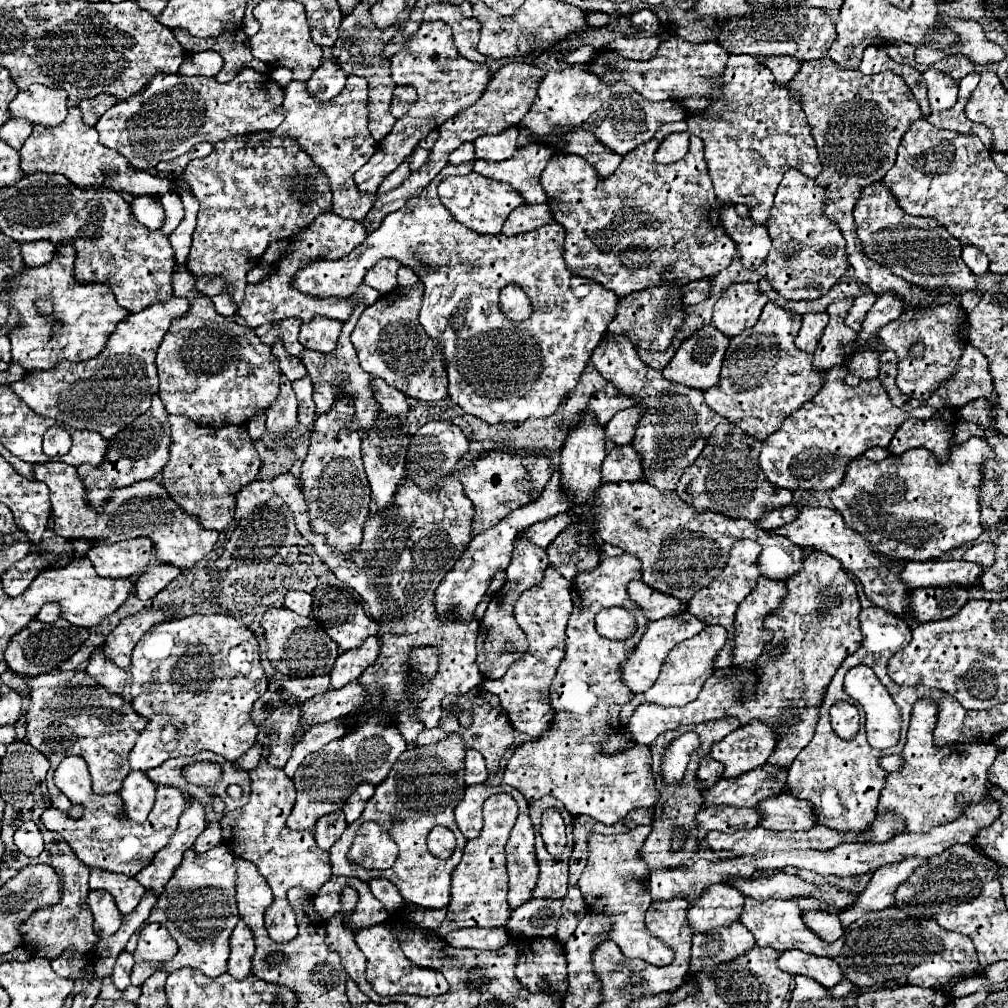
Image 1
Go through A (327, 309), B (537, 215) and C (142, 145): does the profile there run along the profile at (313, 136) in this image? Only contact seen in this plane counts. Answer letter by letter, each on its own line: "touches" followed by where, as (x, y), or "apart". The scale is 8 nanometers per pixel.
A: touches (345, 217)
B: apart
C: touches (281, 119)

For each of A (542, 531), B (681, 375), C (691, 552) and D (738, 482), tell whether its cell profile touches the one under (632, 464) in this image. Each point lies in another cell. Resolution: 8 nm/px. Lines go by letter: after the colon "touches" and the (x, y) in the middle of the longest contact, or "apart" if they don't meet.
A: apart
B: apart
C: touches (621, 481)
D: apart

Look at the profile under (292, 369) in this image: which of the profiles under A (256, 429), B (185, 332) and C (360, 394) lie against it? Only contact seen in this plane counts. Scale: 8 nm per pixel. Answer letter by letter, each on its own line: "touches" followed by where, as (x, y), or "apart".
A: apart
B: touches (277, 360)
C: touches (303, 364)

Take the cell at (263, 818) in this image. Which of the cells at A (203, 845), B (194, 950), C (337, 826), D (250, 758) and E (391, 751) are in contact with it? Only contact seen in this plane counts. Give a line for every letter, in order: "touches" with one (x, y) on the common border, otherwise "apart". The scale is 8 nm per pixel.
A: touches (221, 831)
B: touches (229, 849)
C: touches (318, 845)
D: touches (258, 763)
E: touches (291, 811)

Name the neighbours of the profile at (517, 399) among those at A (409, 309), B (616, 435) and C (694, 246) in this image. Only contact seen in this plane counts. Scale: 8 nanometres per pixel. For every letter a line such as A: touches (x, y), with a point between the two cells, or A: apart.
A: touches (431, 337)
B: apart
C: touches (575, 273)

